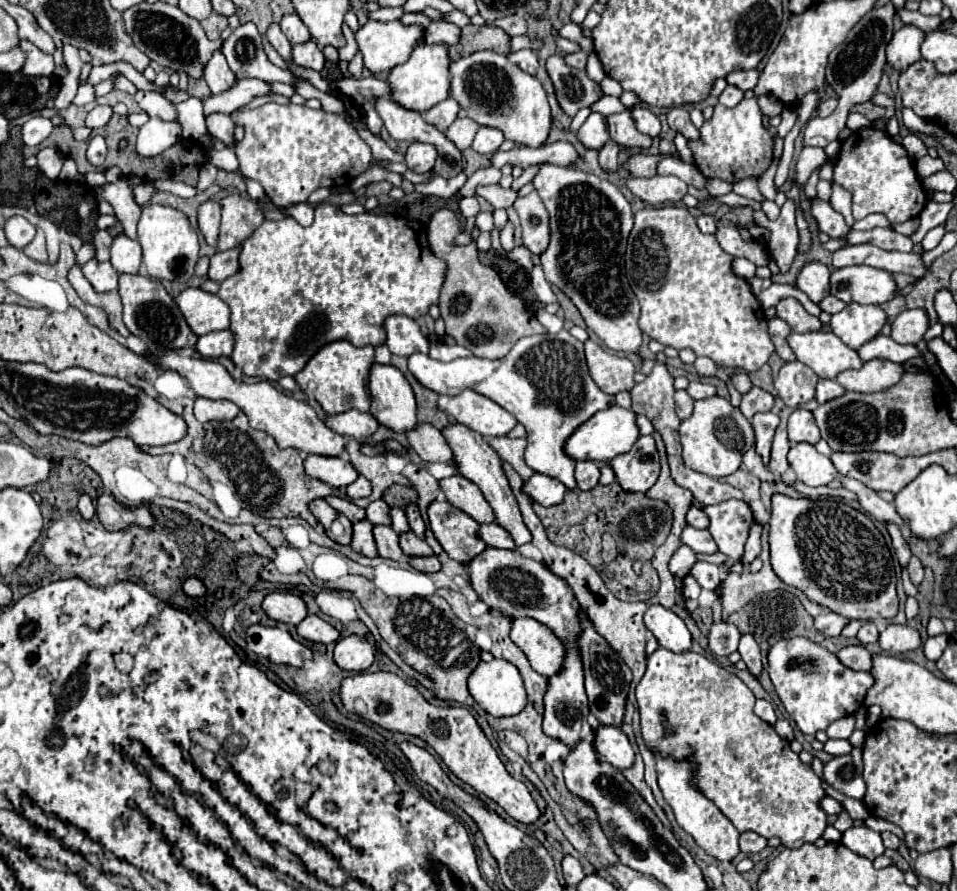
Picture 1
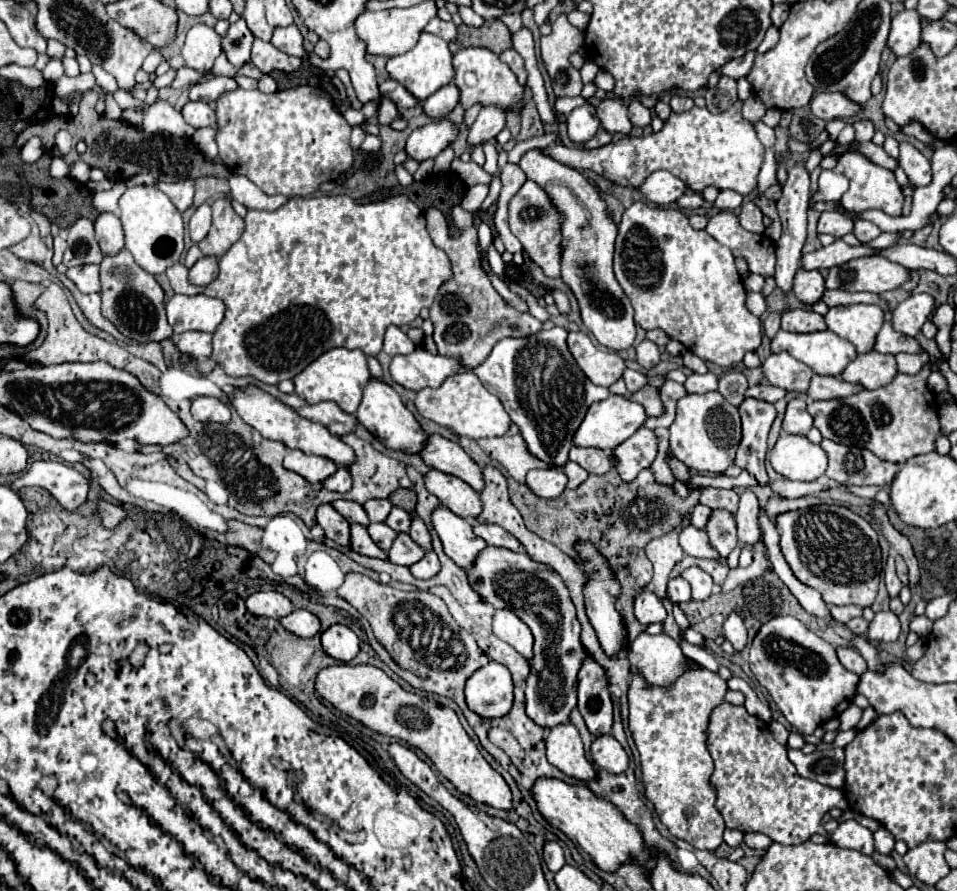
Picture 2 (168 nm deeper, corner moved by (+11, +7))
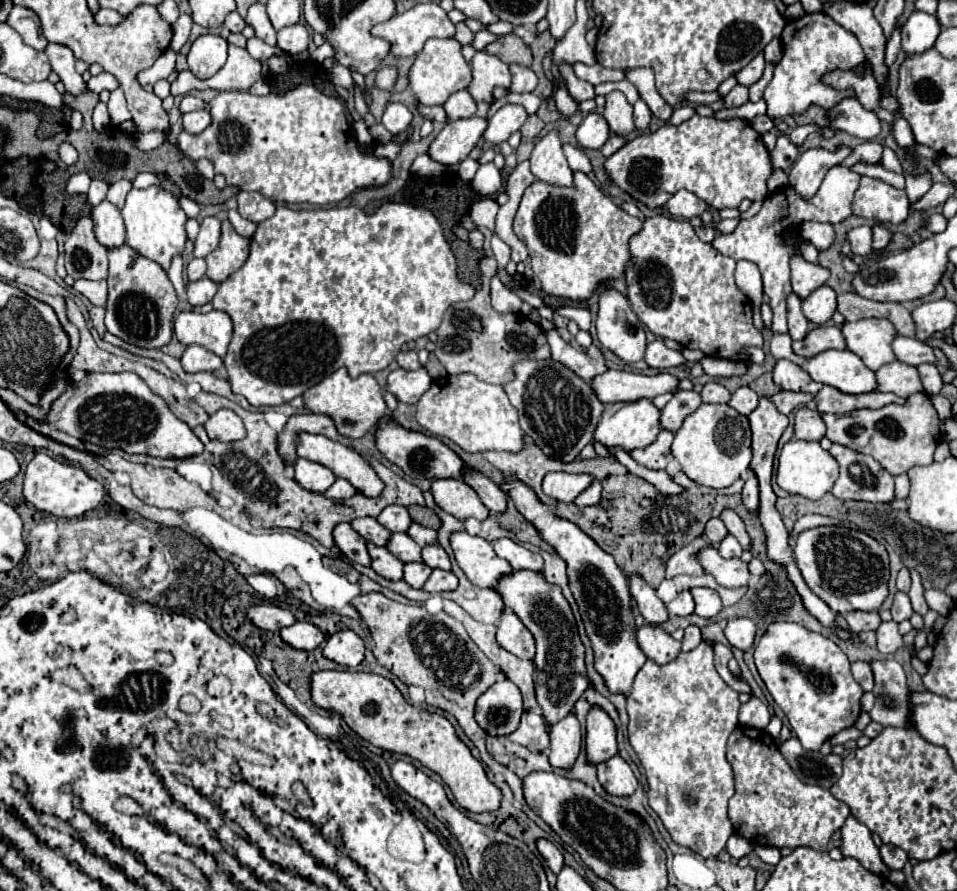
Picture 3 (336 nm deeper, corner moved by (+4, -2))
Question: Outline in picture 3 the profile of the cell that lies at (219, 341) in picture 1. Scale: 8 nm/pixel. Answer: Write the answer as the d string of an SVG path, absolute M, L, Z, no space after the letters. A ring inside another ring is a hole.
M189 345L185 353L181 355L181 365L187 373L199 373L199 371L215 371L223 365L223 359L215 355L213 351L201 347L201 345Z

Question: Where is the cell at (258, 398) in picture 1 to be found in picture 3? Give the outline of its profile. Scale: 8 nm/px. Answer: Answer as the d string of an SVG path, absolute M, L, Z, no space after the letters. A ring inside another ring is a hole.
M299 433L297 435L297 457L321 463L329 467L337 477L347 479L357 491L377 497L383 489L383 481L377 477L373 467L355 451L331 441L325 435Z

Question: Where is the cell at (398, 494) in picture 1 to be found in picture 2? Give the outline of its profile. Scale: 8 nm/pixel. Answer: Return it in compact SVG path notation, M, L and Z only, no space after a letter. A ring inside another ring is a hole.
M398 488L392 496L390 496L390 502L394 506L400 506L408 512L414 512L416 508L416 492L414 490L408 490L408 488Z

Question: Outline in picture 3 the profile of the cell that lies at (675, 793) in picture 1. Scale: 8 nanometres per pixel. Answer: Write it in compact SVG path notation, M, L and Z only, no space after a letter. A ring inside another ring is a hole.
M705 641L689 653L681 653L677 661L663 667L647 661L639 669L627 695L629 743L635 749L647 775L649 805L661 817L665 829L671 833L671 839L677 845L689 847L705 859L717 857L733 833L733 825L727 819L727 801L735 791L733 771L725 759L725 743L729 733L739 725L739 705L739 693L725 685L725 681L715 671L713 647Z

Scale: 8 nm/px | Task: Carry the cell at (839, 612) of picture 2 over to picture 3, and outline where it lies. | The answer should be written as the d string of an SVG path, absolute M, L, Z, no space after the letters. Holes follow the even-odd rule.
M851 611L851 613L845 613L845 621L849 625L849 629L853 633L861 633L861 631L871 631L871 629L877 629L881 619L879 615L873 611L873 613L867 613L867 611Z

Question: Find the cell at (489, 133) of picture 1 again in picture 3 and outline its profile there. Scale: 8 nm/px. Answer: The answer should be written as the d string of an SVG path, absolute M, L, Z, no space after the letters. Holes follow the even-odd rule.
M505 105L489 119L483 139L491 145L499 145L499 143L507 141L509 135L519 131L521 125L525 123L525 119L527 119L527 113L521 105Z

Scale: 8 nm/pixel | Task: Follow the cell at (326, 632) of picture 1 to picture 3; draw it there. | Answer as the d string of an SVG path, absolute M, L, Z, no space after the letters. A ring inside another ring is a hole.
M297 621L295 625L281 629L281 637L291 647L305 649L305 651L311 651L325 641L325 635L321 633L321 629L307 621Z

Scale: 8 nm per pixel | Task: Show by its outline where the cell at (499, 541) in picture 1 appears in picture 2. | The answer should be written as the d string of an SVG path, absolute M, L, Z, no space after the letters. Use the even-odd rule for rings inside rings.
M474 524L474 534L480 536L482 540L486 540L488 546L496 546L496 548L508 548L508 550L520 550L520 540L516 536L510 536L510 532L506 532L502 526L498 524Z

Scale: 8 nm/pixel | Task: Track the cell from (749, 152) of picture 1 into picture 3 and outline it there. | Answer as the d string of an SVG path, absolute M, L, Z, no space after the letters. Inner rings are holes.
M693 115L677 127L663 125L651 135L641 135L605 161L609 179L647 207L663 207L677 189L695 193L713 209L739 207L743 199L763 201L771 171L769 151L747 121L719 121L701 115Z

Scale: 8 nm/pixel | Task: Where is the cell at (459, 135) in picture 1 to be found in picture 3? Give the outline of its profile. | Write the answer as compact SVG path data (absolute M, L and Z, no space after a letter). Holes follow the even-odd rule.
M509 93L509 95L505 95L505 97L501 97L501 99L497 99L497 101L493 101L493 105L489 107L489 111L487 111L487 119L491 119L495 113L497 113L497 109L501 109L503 105L507 105L507 103L513 103L513 105L523 105L525 107L525 111L529 113L529 115L533 115L537 109L539 109L539 105L541 105L541 99L535 95L535 93Z

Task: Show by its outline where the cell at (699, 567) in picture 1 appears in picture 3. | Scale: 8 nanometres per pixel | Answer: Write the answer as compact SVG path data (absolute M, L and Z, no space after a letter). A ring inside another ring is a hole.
M693 587L691 595L695 599L695 613L699 617L717 617L719 611L723 609L721 605L721 597L715 589L709 587Z

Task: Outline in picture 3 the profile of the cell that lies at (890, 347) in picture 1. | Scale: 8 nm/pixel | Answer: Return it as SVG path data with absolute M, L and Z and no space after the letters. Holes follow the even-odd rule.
M897 335L893 341L893 353L899 361L907 363L907 365L921 365L921 363L935 363L935 355L933 349L923 343L917 341L913 337L903 337Z

